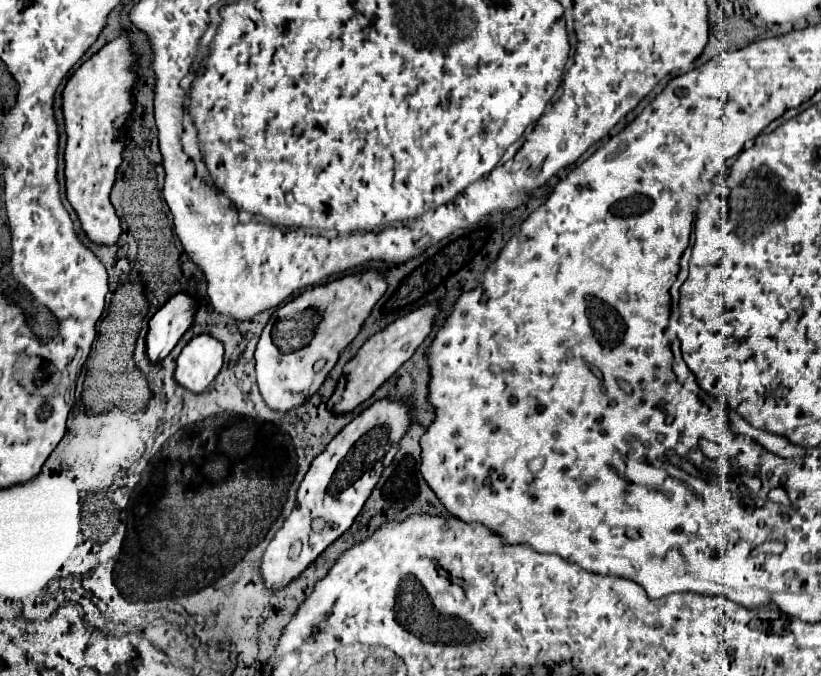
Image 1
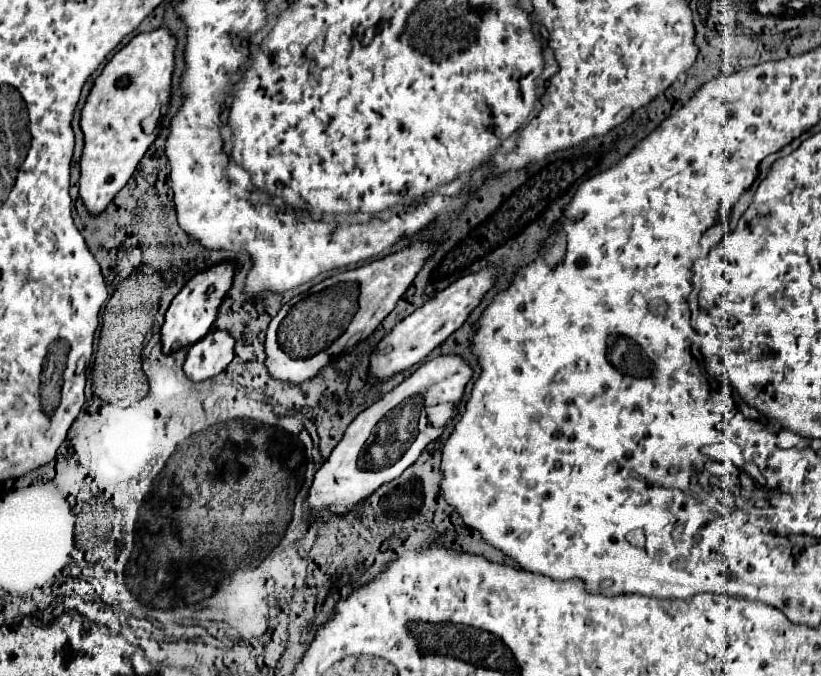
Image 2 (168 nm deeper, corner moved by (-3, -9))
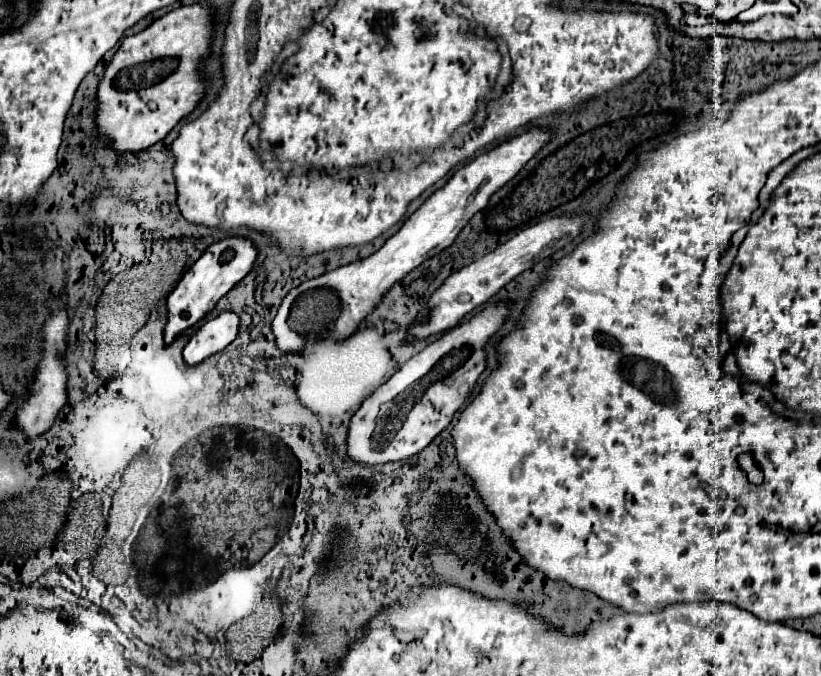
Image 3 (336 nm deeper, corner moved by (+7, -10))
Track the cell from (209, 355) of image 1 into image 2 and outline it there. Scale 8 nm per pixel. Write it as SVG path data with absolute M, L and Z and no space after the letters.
M209 331L201 341L189 347L185 373L191 381L205 381L219 375L233 359L235 339L227 331Z

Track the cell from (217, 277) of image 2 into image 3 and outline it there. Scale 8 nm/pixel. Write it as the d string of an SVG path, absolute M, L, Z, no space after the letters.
M225 238L209 246L203 256L181 276L173 292L167 296L167 324L165 324L165 344L171 344L177 336L189 330L193 324L203 320L215 304L225 296L253 266L257 250L249 240L243 238Z

